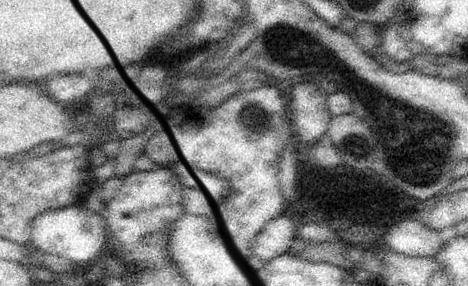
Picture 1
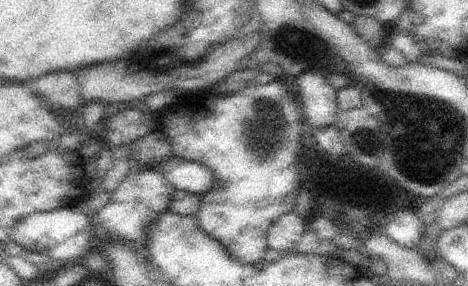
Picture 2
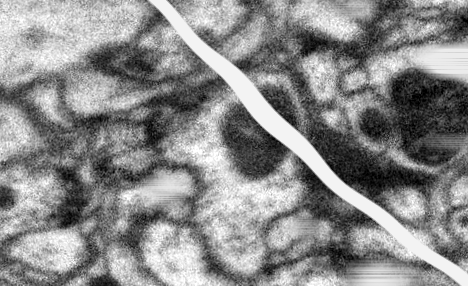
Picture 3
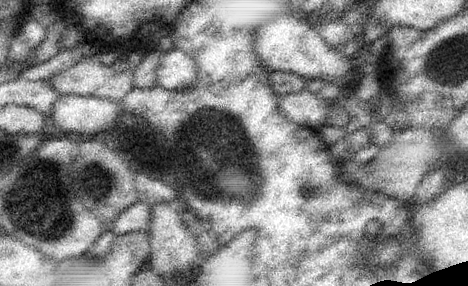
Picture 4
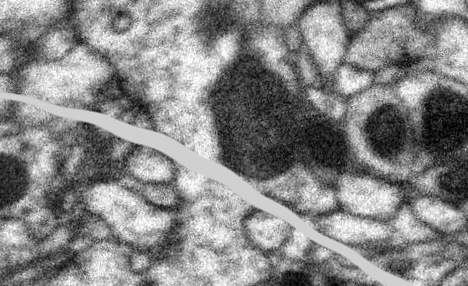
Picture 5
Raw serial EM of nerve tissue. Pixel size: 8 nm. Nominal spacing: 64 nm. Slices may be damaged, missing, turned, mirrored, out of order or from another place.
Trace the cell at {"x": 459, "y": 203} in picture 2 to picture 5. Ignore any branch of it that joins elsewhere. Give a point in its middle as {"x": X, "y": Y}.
{"x": 446, "y": 218}

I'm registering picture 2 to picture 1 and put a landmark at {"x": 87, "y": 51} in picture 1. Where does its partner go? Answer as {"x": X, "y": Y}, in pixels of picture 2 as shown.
{"x": 78, "y": 56}

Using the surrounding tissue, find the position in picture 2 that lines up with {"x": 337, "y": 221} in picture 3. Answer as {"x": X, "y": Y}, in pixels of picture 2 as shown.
{"x": 335, "y": 225}

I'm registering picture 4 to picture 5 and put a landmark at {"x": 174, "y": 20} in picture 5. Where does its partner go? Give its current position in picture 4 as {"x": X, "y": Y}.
{"x": 323, "y": 240}

